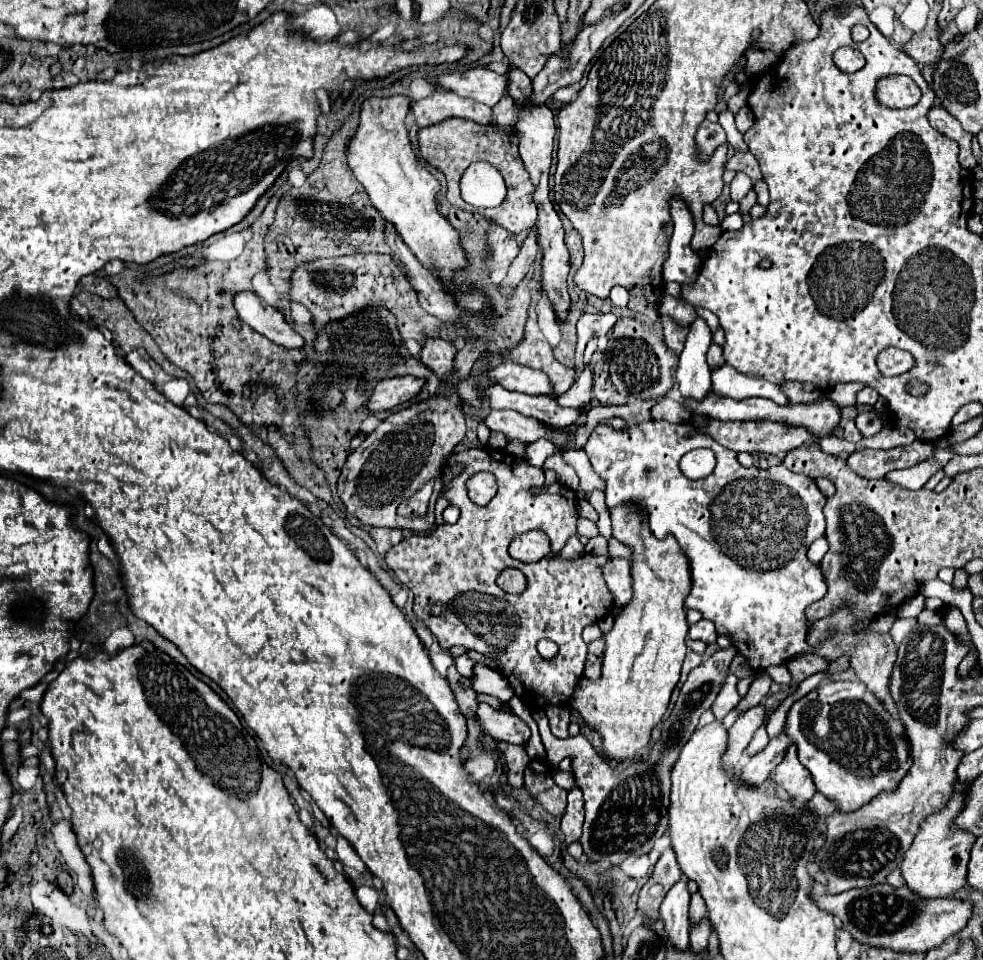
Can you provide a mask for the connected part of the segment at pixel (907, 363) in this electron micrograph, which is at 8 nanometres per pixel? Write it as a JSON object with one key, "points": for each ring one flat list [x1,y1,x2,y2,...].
{"points":[[894,348,894,358,898,358,898,374,902,374,902,372,906,372,908,368,914,366,912,354,908,354,906,350,896,350,896,348]]}

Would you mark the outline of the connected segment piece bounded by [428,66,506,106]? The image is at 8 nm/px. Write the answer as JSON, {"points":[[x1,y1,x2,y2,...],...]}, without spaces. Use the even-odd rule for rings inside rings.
{"points":[[474,66,464,72,456,72,456,74,434,76,428,80,444,90,456,92,458,96,474,98,486,106,498,104,498,100,506,92,506,78,482,66]]}

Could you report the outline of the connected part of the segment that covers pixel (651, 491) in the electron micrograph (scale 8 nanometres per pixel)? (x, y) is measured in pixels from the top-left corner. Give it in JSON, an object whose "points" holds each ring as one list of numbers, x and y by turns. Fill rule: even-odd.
{"points":[[642,422,628,424,624,430,612,430,608,424,598,424,584,452,590,458,594,472,606,482,606,506,618,506,634,502,646,508,650,532,656,538,674,534,688,558,690,566,690,594,684,606,702,612,706,620,716,624,718,634,732,634,734,646,746,656,754,670,766,670,772,664,782,664,796,654,812,652,806,642,808,624,804,622,806,608,826,594,826,580,816,564,806,558,808,546,824,536,824,504,826,496,818,490,816,482,808,476,790,472,784,466,772,466,760,470,756,466,742,466,736,460,736,452,704,438,704,434,692,434,692,424,670,422],[694,448,710,448,716,454,716,468,706,480,690,480,680,470,680,458]]}

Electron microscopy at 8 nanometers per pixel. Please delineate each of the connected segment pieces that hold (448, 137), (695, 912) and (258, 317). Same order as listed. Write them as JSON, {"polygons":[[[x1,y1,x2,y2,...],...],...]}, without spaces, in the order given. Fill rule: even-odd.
{"polygons":[[[448,118,446,122,438,122,436,126,420,128,418,130,418,148,420,148,424,162,442,170,442,174,446,176,446,182,448,182,446,198,452,206,462,208,462,210,470,210,470,206,460,196,460,174,464,174,464,170,472,162,484,160,484,162,498,168,506,186,508,186,508,194,506,194,504,202,500,204,500,208,486,210,486,216,492,222,496,222,498,226,506,228,510,234,526,232,536,224,536,206,532,202,534,186,530,182,530,176,528,176,524,164,520,162,516,134,496,130,492,126,478,126,476,122,468,122,464,118]],[[696,892,696,894,692,894,688,916,690,916,690,928,692,928,692,926,696,926,696,922,704,920,704,916,706,916,706,904,704,904,704,900,702,900,702,896,700,896,698,892]],[[240,292,234,298,234,306,238,312,238,318,266,336,268,340,276,342,282,348,300,350,304,340,294,332,294,328,286,322,284,314,276,310,274,306,266,304,260,296,254,292]]]}

